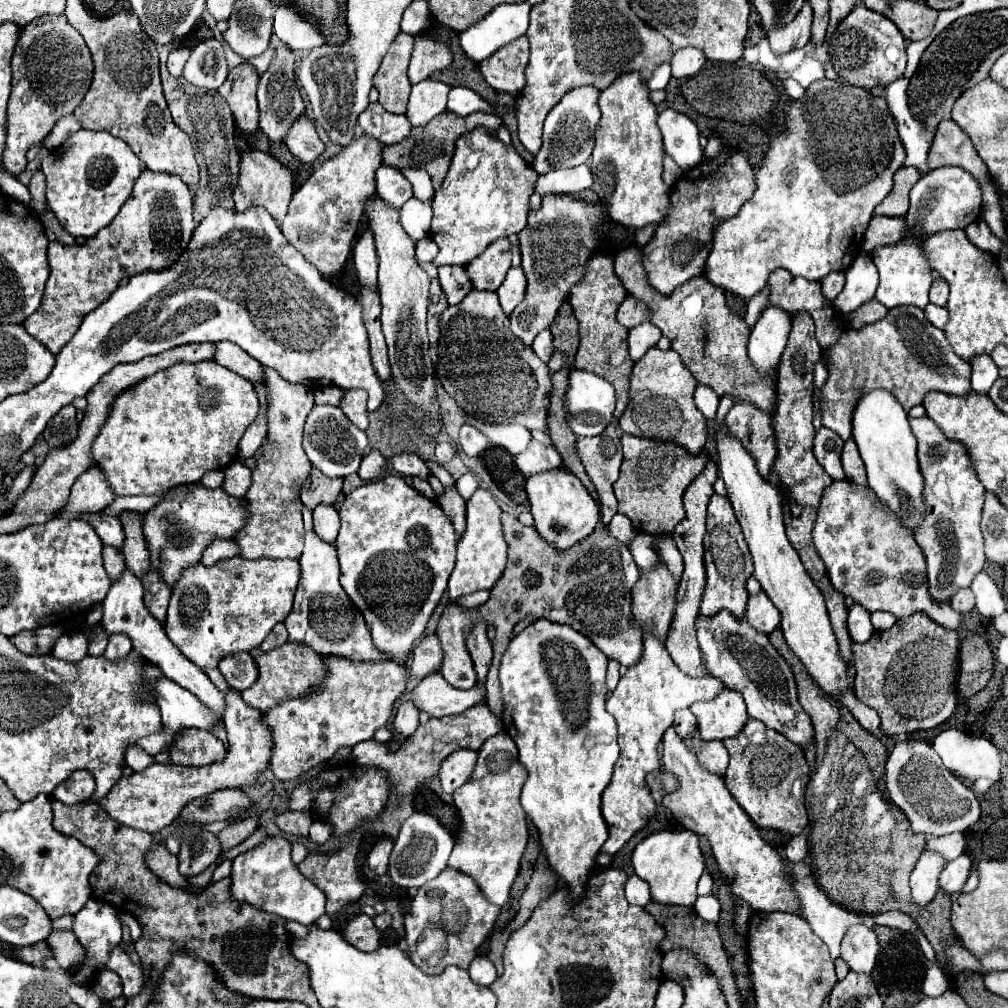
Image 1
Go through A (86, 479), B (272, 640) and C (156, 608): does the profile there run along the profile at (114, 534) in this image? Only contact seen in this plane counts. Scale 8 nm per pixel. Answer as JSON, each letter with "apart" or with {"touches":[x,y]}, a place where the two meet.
{"A":{"touches":[90,513]},"B":"apart","C":"apart"}

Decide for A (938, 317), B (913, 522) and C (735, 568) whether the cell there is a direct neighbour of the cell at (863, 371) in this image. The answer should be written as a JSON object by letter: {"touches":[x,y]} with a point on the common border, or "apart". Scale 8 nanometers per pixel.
{"A":{"touches":[931,322]},"B":{"touches":[868,392]},"C":"apart"}

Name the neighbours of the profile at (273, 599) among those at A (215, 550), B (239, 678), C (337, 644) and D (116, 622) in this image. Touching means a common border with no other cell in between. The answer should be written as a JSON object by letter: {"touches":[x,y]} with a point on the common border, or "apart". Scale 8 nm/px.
{"A":{"touches":[216,562]},"B":{"touches":[230,654]},"C":{"touches":[295,590]},"D":{"touches":[179,649]}}

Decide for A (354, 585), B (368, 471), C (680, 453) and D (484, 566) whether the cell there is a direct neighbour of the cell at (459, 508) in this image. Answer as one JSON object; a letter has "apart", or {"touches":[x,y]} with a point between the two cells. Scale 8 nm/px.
{"A":{"touches":[448,519]},"B":"apart","C":"apart","D":{"touches":[466,521]}}

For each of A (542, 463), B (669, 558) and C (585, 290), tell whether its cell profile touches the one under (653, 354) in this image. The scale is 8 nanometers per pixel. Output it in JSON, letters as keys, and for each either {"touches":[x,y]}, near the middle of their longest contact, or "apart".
{"A":"apart","B":"apart","C":{"touches":[628,392]}}

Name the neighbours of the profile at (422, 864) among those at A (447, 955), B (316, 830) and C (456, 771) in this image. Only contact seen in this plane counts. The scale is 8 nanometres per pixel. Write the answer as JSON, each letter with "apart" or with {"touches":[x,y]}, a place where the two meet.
{"A":{"touches":[429,880]},"B":"apart","C":"apart"}

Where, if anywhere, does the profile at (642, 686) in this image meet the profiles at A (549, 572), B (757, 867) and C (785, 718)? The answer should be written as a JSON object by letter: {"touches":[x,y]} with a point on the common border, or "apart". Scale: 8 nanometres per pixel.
{"A":{"touches":[641,652]},"B":{"touches":[664,732]},"C":{"touches":[717,678]}}

